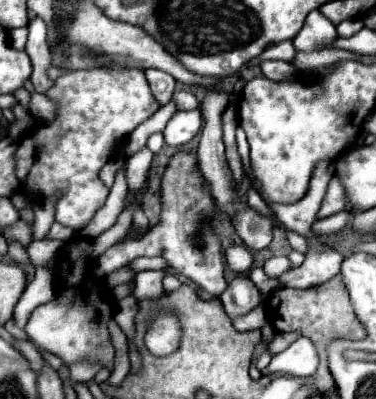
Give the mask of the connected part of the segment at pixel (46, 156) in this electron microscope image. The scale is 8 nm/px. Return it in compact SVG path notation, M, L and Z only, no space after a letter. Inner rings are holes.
M128 68L66 72L56 78L48 98L58 102L56 120L38 126L32 136L22 140L16 152L16 172L28 192L38 198L62 192L64 196L56 204L56 220L78 232L90 224L108 198L110 190L98 178L100 168L112 160L116 146L162 106L154 102L142 70Z

